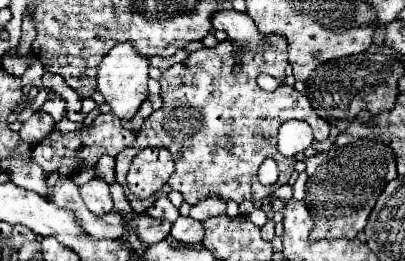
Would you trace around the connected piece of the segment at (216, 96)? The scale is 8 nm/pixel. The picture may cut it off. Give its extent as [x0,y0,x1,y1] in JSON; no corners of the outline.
[131,33,329,205]

